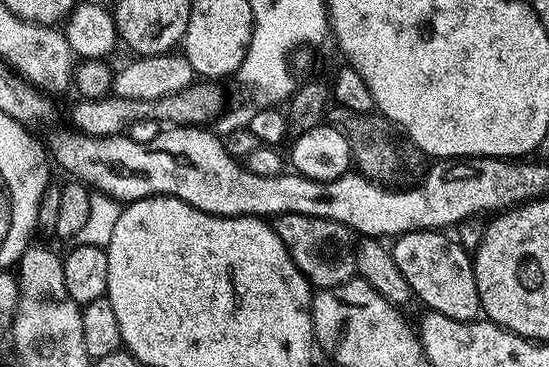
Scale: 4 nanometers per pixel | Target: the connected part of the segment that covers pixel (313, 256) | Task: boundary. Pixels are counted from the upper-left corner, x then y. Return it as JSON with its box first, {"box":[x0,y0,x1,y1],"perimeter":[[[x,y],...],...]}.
{"box":[272,214,357,289],"perimeter":[[[282,214],[272,221],[277,237],[287,246],[287,254],[314,289],[334,288],[357,276],[357,249],[354,233],[344,224],[307,214]]]}

